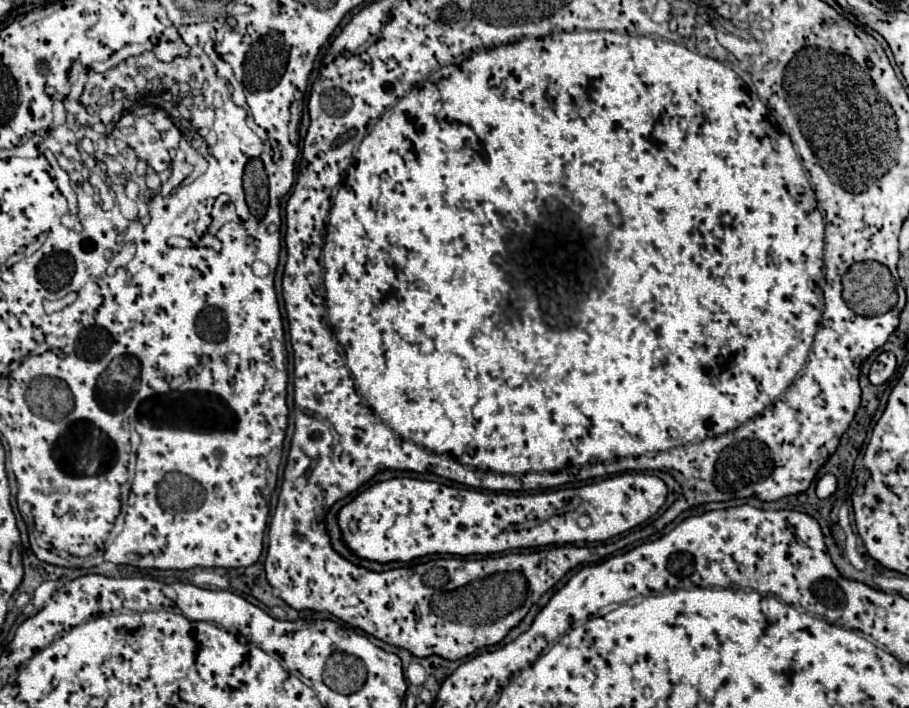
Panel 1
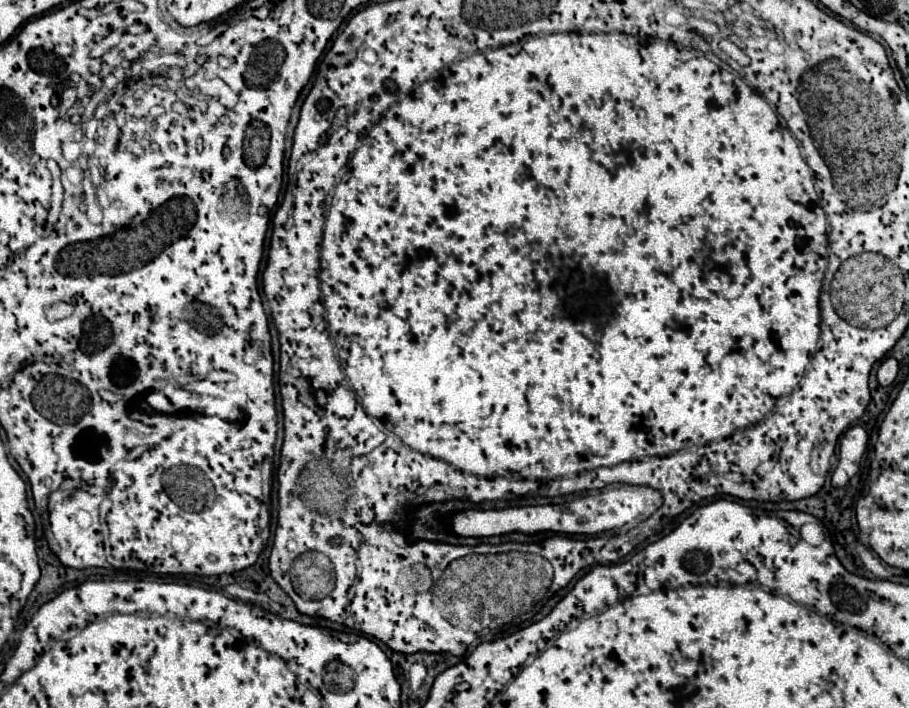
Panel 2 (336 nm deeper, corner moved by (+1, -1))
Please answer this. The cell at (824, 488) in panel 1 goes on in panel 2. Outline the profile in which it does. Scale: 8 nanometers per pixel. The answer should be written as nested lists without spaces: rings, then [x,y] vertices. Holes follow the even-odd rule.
[[[851,426],[839,446],[839,464],[831,476],[833,488],[841,488],[859,470],[863,452],[867,448],[867,432],[863,426]]]

